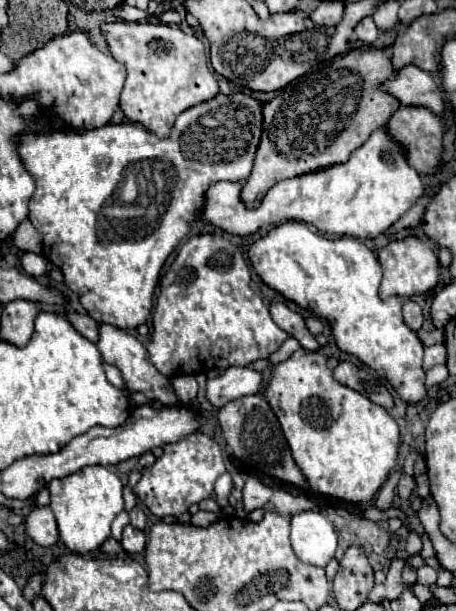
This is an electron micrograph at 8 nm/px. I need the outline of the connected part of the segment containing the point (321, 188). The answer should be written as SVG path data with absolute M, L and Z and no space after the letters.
M386 128L376 130L368 142L356 148L348 162L334 164L316 172L306 172L274 184L258 206L246 206L240 198L244 182L216 182L206 190L204 208L198 220L214 224L236 236L250 236L264 226L284 222L308 222L324 234L376 238L406 214L422 196L424 186L406 160L406 148L394 140Z

